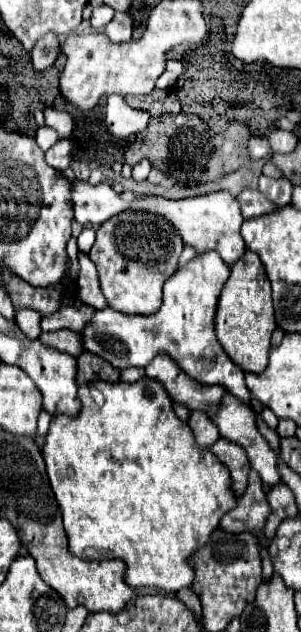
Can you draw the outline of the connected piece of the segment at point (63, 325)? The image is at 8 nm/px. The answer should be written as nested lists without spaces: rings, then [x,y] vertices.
[[[81,305],[81,307],[61,307],[57,313],[43,317],[41,329],[43,331],[59,331],[59,329],[71,329],[77,331],[81,327],[81,321],[85,321],[93,313],[93,307]]]

